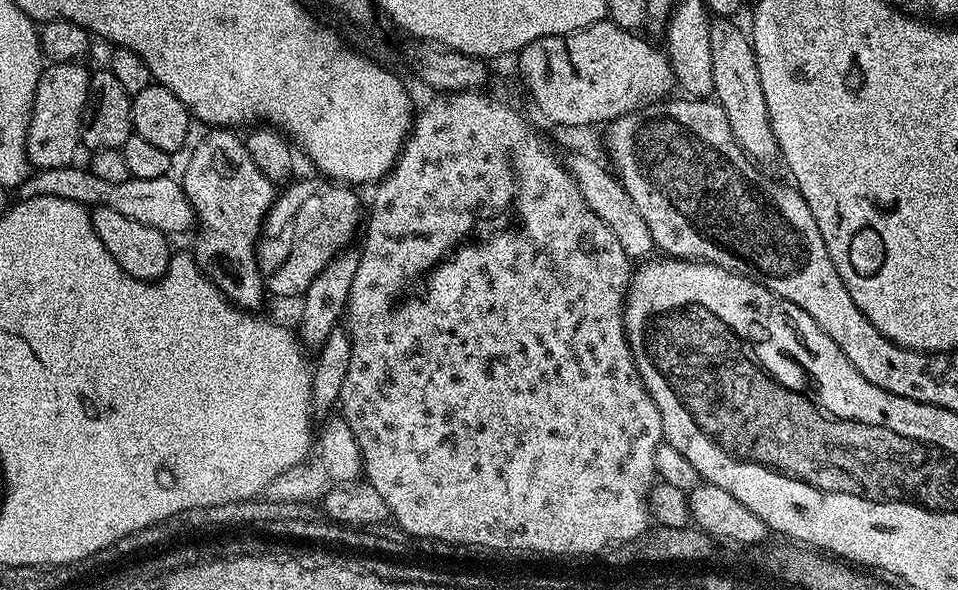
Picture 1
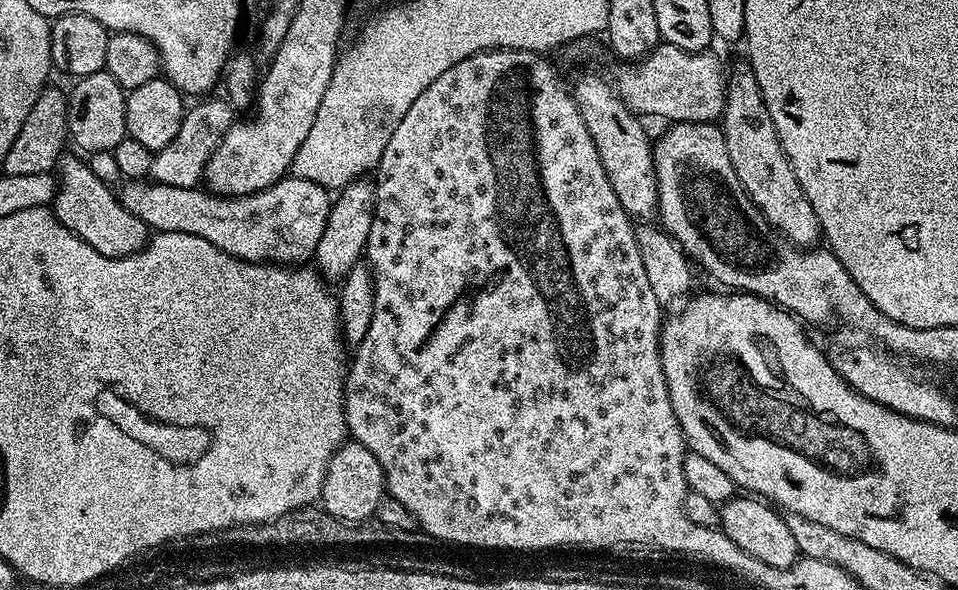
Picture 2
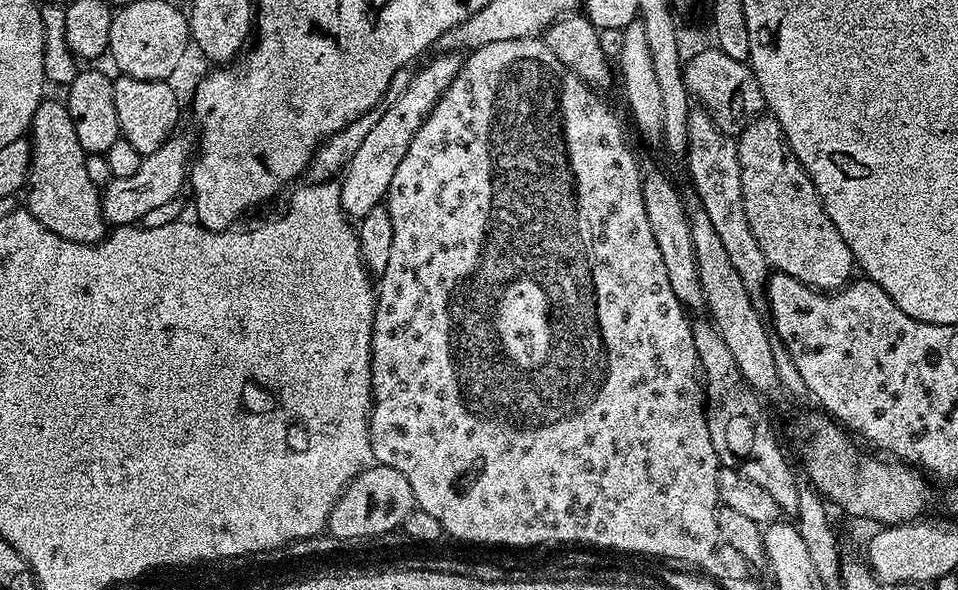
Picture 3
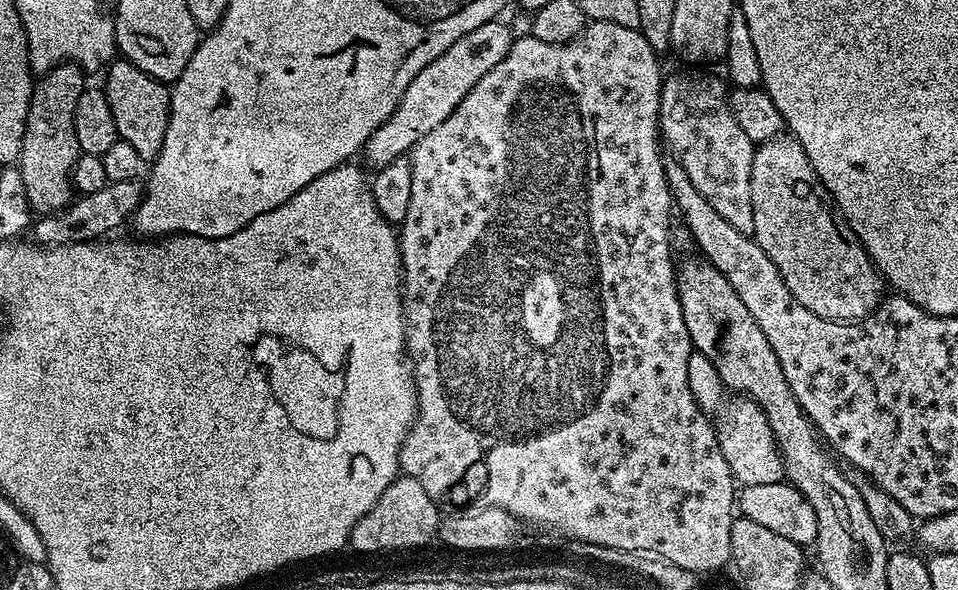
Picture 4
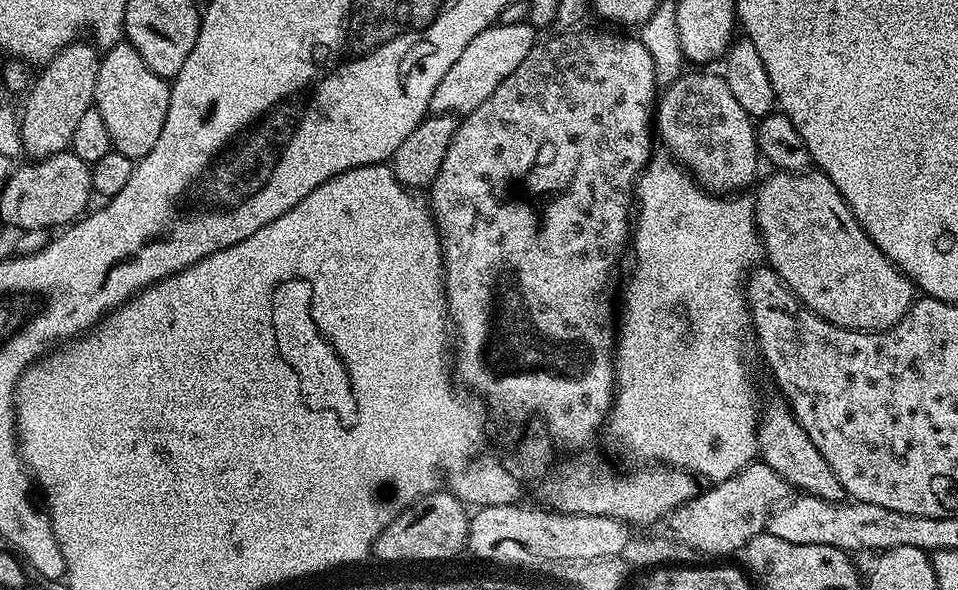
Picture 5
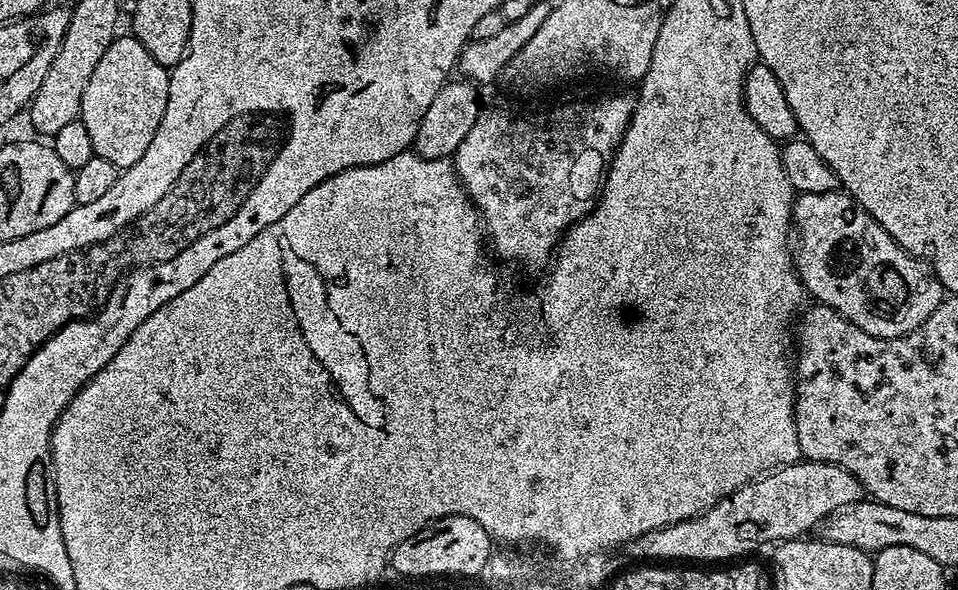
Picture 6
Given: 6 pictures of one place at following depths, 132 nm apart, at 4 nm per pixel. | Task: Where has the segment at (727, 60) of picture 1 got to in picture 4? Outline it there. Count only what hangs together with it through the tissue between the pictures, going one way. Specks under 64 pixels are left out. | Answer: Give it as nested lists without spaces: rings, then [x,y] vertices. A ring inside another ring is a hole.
[[[781,134],[767,140],[765,144],[755,145],[753,165],[750,169],[750,202],[753,203],[754,230],[752,236],[766,250],[766,258],[778,266],[778,274],[786,282],[790,294],[806,310],[814,310],[827,320],[855,322],[863,320],[880,307],[880,284],[882,277],[876,271],[868,252],[854,234],[854,230],[844,221],[844,217],[834,210],[832,195],[820,181],[820,175],[810,166],[806,150],[791,134]]]

